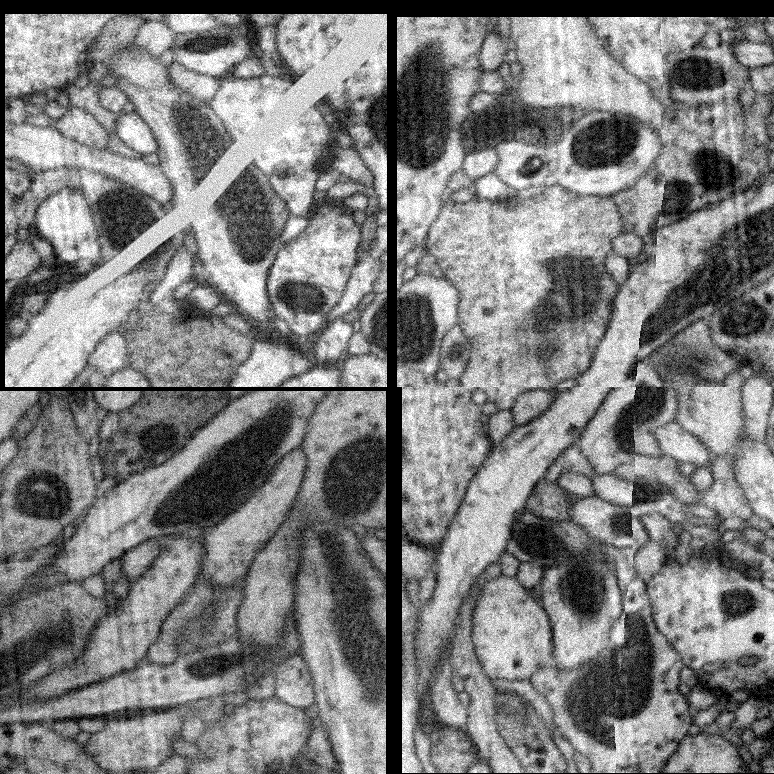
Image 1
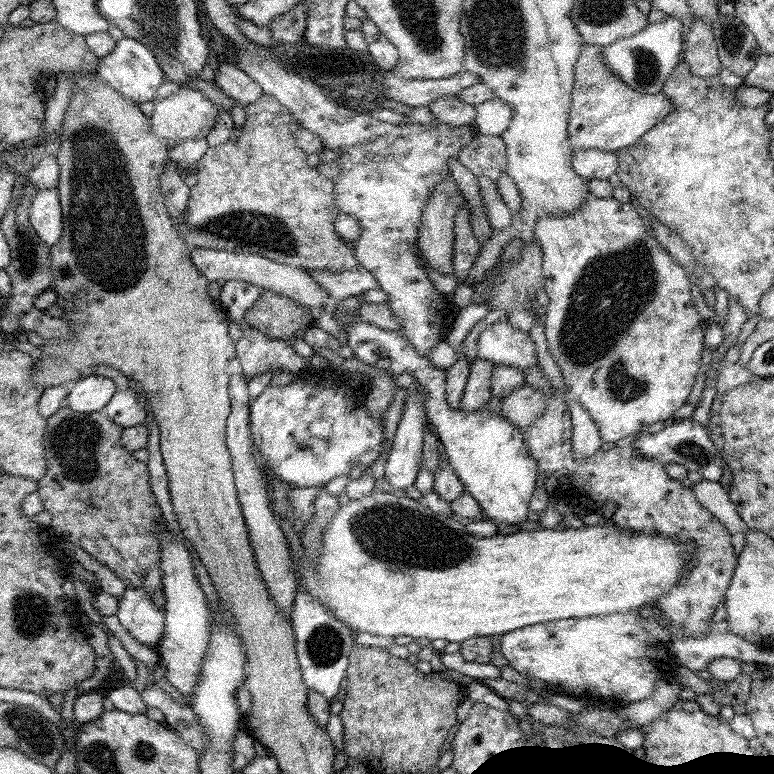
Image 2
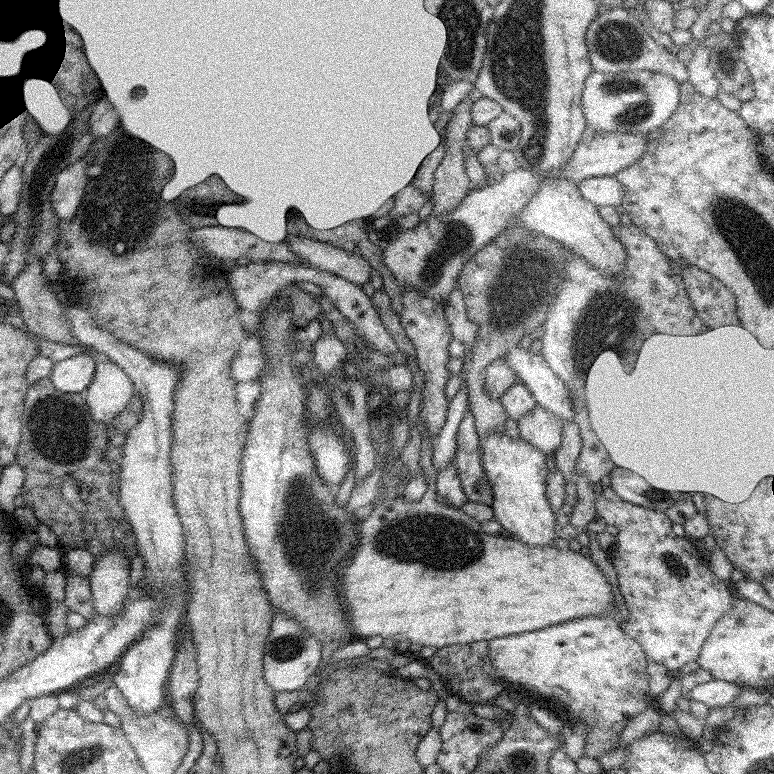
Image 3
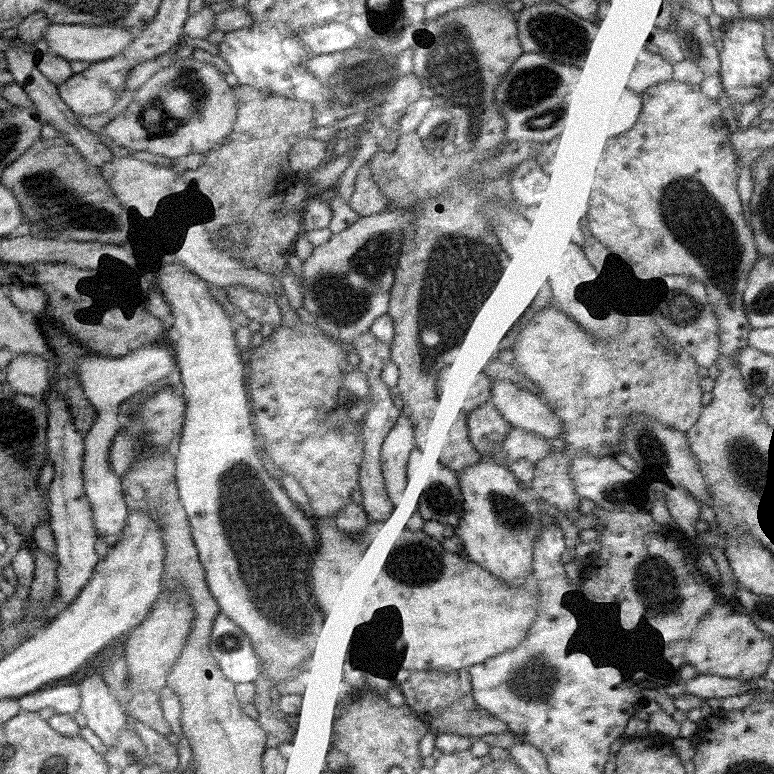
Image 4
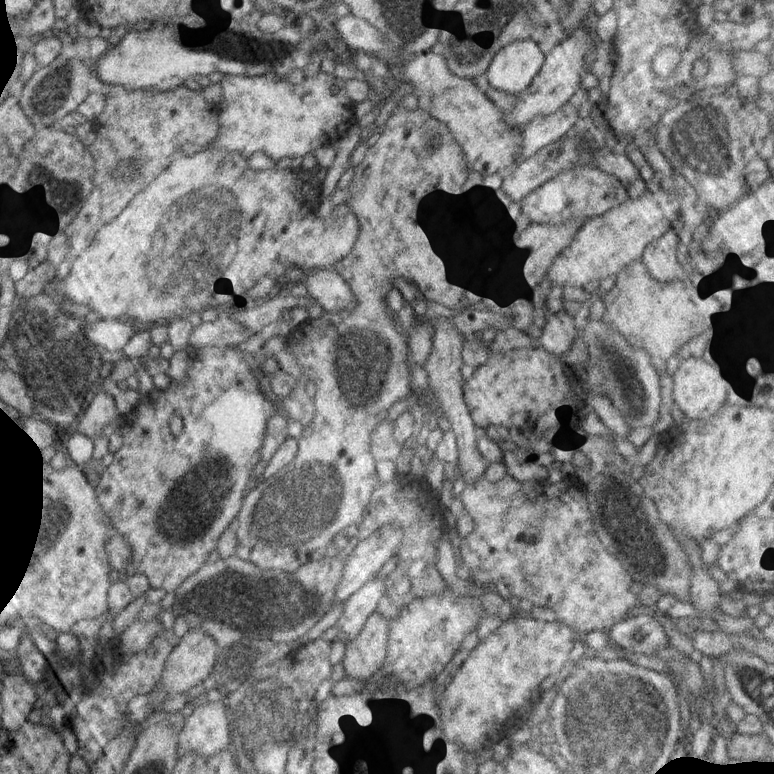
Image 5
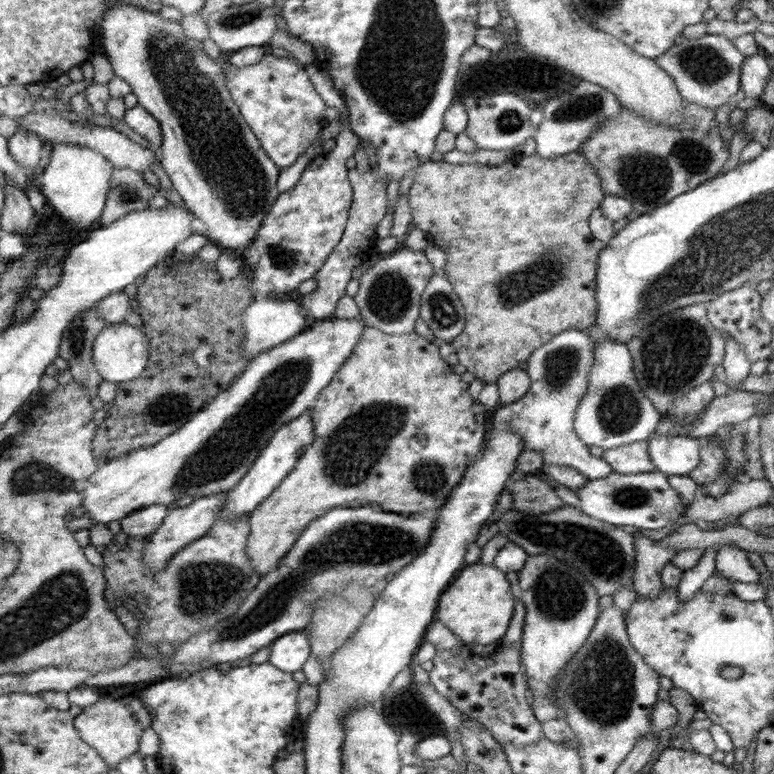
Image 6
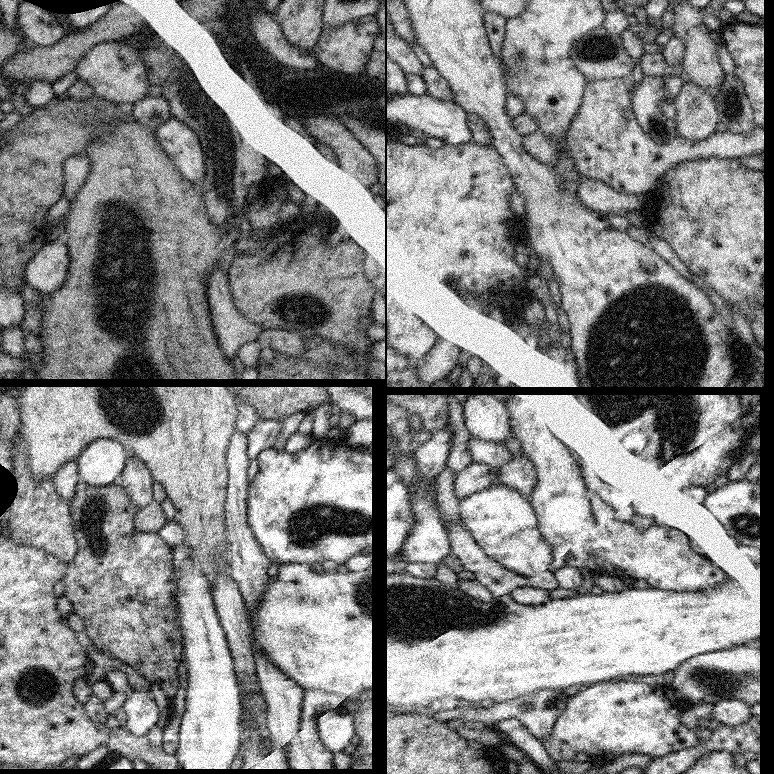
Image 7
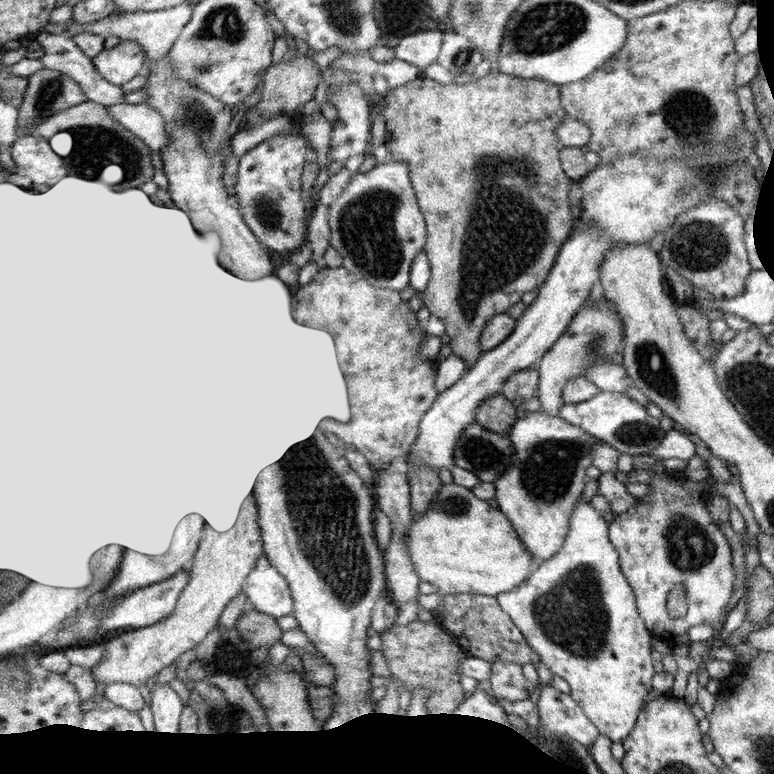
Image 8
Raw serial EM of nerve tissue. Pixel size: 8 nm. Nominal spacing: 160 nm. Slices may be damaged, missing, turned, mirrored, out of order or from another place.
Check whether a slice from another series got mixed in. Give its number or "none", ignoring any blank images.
5

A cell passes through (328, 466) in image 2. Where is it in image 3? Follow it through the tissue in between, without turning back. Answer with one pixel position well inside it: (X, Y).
(333, 464)

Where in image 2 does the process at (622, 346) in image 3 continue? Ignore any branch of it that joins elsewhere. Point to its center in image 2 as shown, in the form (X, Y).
(621, 315)

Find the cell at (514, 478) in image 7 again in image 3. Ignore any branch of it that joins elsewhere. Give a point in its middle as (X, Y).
(543, 431)

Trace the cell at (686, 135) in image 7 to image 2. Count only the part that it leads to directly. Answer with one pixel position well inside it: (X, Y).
(701, 55)

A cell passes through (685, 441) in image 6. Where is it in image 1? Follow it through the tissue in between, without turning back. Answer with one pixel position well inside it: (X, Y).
(681, 446)

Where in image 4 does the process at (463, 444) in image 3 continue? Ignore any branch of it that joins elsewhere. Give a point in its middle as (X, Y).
(438, 495)

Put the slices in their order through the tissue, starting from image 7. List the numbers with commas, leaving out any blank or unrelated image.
7, 2, 3, 4, 8, 1, 6

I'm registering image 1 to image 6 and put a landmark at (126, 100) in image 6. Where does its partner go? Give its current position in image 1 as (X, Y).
(117, 117)

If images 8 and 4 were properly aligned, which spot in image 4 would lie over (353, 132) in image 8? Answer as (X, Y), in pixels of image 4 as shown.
(324, 196)

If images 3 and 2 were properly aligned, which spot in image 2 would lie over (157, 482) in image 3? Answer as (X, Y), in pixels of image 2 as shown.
(165, 482)

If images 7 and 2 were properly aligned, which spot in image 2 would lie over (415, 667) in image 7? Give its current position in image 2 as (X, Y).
(384, 600)

